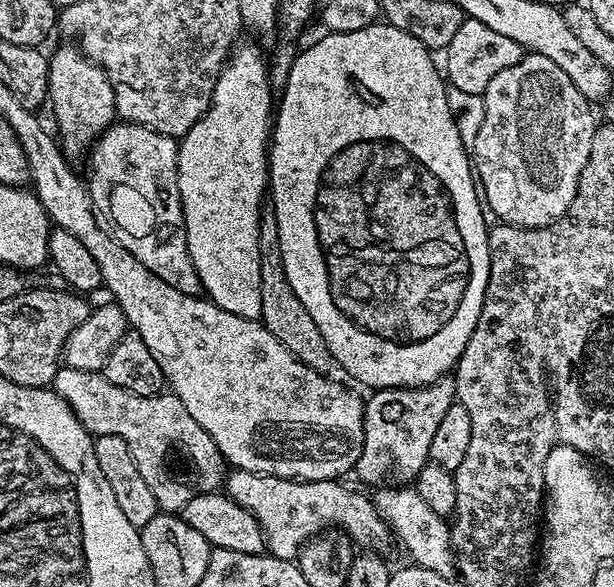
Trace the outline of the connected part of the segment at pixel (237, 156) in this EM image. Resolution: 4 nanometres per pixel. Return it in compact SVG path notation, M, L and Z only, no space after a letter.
M243 43L232 48L214 85L206 113L179 140L176 149L178 193L182 201L190 257L207 298L226 309L226 313L259 319L262 293L258 277L258 221L260 206L266 202L266 192L270 187L268 153L270 128L274 122L274 88L268 79L265 52L263 55L254 44Z

